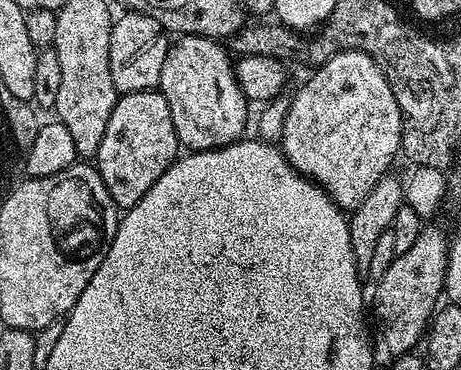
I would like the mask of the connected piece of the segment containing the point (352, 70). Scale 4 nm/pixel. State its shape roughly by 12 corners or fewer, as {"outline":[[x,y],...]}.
{"outline":[[364,52],[290,99],[280,150],[353,209],[391,170],[401,111]]}

